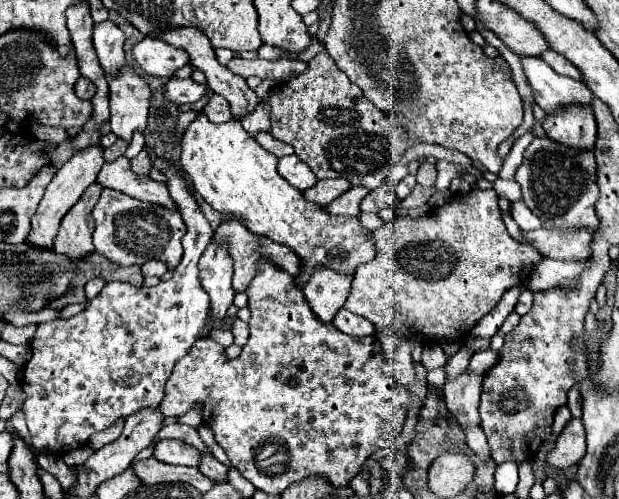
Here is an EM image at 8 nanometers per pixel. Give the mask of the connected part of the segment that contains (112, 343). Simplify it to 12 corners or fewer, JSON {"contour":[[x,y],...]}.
{"contour":[[164,169],[184,257],[36,327],[22,411],[40,453],[158,407],[206,335],[214,231]]}

